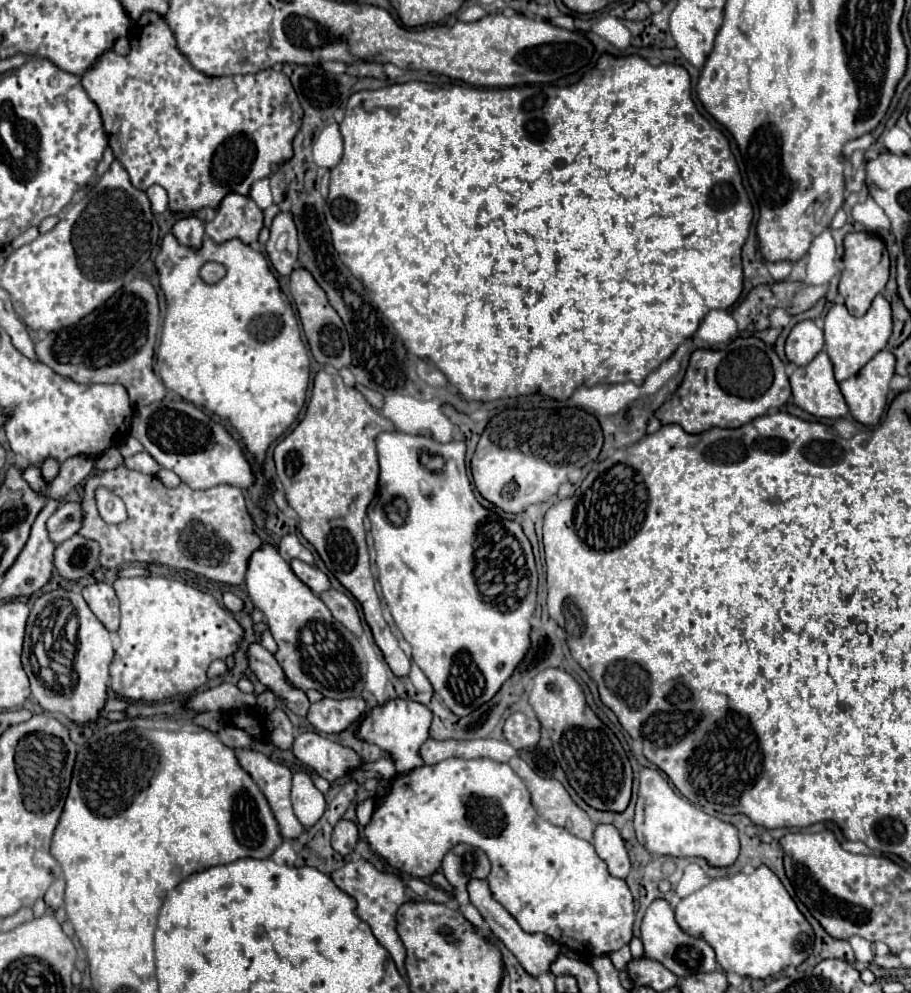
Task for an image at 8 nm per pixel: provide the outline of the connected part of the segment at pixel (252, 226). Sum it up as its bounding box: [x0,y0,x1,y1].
[205,193,263,245]

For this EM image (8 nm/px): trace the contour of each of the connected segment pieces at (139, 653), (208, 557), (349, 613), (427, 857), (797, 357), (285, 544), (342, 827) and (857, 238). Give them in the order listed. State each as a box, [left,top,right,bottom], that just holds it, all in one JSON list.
[[111,577,241,701],[79,465,263,585],[319,589,361,635],[363,757,635,957],[785,321,823,365],[279,533,315,565],[331,819,359,855],[839,231,889,317]]

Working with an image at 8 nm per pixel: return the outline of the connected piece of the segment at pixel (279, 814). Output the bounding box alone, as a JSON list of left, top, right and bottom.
[237,749,303,839]

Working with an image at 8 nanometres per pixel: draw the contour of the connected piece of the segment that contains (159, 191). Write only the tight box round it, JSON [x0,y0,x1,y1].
[145,185,167,213]

